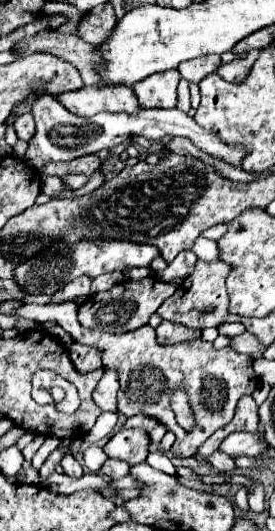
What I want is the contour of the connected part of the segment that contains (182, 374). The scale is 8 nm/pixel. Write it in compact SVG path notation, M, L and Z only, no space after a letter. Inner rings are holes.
M23 303L17 307L17 315L45 323L53 321L61 325L77 343L95 347L101 353L103 365L111 365L119 373L119 393L117 393L117 407L123 415L149 415L157 421L163 421L169 431L175 433L175 443L171 447L171 453L175 457L193 457L197 449L207 441L207 437L221 427L221 423L229 423L235 413L235 405L239 397L251 395L259 379L253 373L253 359L247 355L241 355L233 351L231 347L215 349L213 343L205 343L201 339L173 345L173 347L161 347L155 339L155 329L149 325L143 325L141 329L127 331L127 333L111 333L105 329L87 329L77 321L77 303L61 303L61 305L37 305L37 303ZM177 383L185 383L189 391L191 407L195 409L197 425L191 433L177 425L175 413L171 411L168 398L171 389ZM161 393L164 393L161 397ZM220 425L220 426L219 426Z

